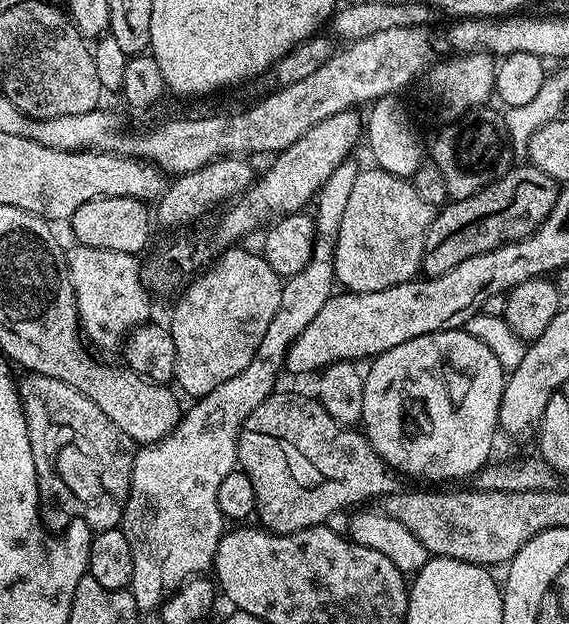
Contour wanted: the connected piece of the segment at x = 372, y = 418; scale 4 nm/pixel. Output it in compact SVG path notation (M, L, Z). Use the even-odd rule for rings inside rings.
M465 329L424 333L424 337L412 337L412 341L404 341L404 345L375 355L369 367L364 375L361 426L378 456L399 476L411 475L414 479L473 477L487 466L491 458L490 442L496 432L496 412L503 403L502 390L506 388L507 376L500 361L496 361L480 341L471 339Z

